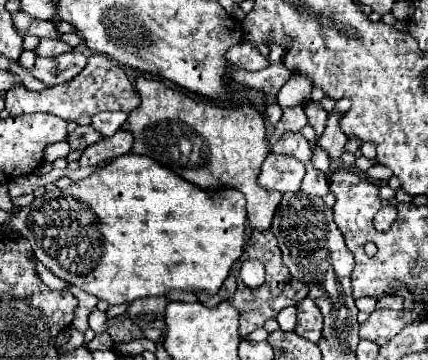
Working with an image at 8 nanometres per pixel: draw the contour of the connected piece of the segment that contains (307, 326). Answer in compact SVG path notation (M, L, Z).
M306 297L302 303L298 303L298 325L294 329L296 335L318 343L322 336L323 317L320 309L310 297Z

